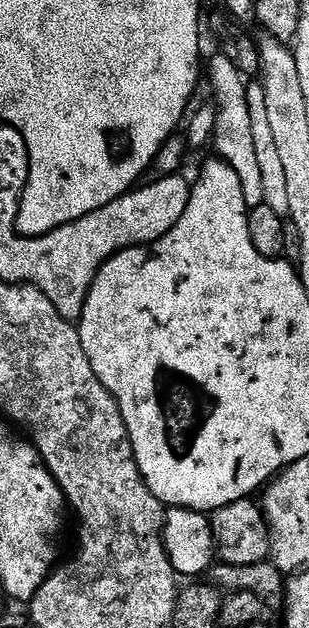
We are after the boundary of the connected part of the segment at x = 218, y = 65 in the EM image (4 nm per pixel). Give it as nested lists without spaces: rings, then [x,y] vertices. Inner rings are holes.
[[[220,51],[210,61],[210,85],[215,89],[216,123],[212,138],[212,148],[217,156],[236,171],[240,178],[240,191],[244,191],[247,206],[261,205],[264,199],[264,183],[260,176],[260,166],[256,156],[256,142],[252,139],[252,115],[248,115],[247,78]]]

